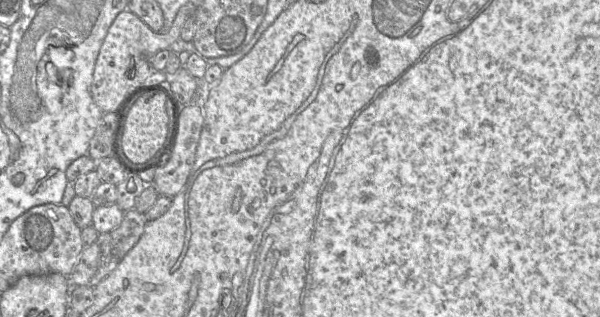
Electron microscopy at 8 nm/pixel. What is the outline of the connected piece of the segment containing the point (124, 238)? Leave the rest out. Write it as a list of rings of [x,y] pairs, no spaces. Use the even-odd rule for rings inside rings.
[[[134,208],[126,211],[121,224],[117,228],[99,234],[95,242],[84,247],[72,273],[68,276],[71,284],[73,286],[94,287],[101,282],[118,266],[124,256],[138,242],[147,223],[145,213],[140,213]]]

